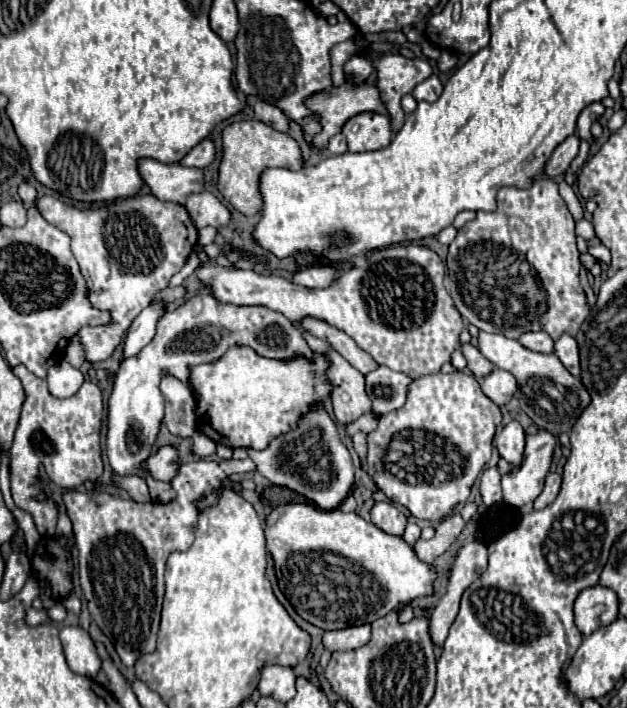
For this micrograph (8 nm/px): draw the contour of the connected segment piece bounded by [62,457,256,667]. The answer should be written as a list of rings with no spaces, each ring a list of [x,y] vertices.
[[[246,457],[242,461],[234,461],[234,459],[222,461],[222,463],[194,461],[194,463],[180,465],[178,475],[172,481],[172,487],[176,489],[178,497],[176,497],[176,501],[172,501],[168,505],[136,503],[132,499],[112,497],[106,491],[88,495],[82,489],[66,489],[62,493],[62,501],[66,505],[68,517],[74,527],[74,539],[76,539],[76,549],[78,549],[78,575],[80,575],[82,593],[86,597],[92,619],[106,633],[106,637],[114,643],[116,653],[120,655],[124,665],[134,667],[136,659],[142,653],[152,653],[156,649],[156,633],[158,633],[158,623],[160,623],[162,597],[165,593],[166,559],[170,553],[188,549],[192,545],[196,521],[198,521],[196,501],[200,497],[206,497],[212,491],[216,491],[230,473],[244,473],[244,471],[254,471],[254,469],[256,469],[256,465],[250,457]]]

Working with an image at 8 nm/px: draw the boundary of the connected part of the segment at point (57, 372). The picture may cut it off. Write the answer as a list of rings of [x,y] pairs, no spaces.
[[[60,361],[48,369],[48,389],[54,397],[70,397],[80,389],[82,383],[84,377],[80,369],[72,367],[68,361]]]

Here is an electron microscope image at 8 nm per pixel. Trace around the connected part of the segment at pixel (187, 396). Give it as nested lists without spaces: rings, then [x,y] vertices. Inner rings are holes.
[[[164,377],[160,391],[166,399],[164,423],[168,425],[170,433],[178,437],[192,437],[196,431],[196,401],[192,391],[176,377]]]

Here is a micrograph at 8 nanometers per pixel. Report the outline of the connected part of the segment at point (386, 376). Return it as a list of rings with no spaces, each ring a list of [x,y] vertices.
[[[388,367],[370,371],[366,375],[366,393],[372,399],[372,411],[376,415],[386,415],[400,409],[406,403],[410,383],[412,377]]]

